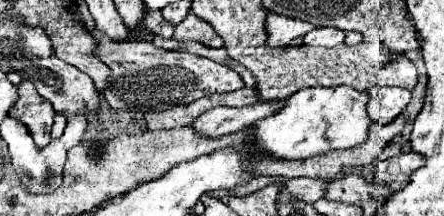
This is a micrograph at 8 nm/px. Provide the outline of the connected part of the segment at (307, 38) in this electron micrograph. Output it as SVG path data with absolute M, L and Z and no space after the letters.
M320 27L320 29L312 29L310 33L304 35L304 45L312 45L312 47L336 47L344 41L344 31L340 29L330 29L330 27Z

